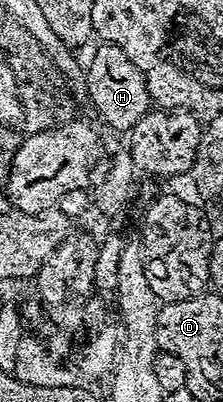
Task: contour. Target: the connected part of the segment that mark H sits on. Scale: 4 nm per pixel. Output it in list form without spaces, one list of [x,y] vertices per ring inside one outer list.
[[[117,43],[99,44],[100,48],[92,55],[92,60],[86,63],[86,92],[92,107],[116,131],[131,132],[134,124],[147,115],[153,106],[152,97],[148,93],[148,82],[143,73],[126,57]]]

